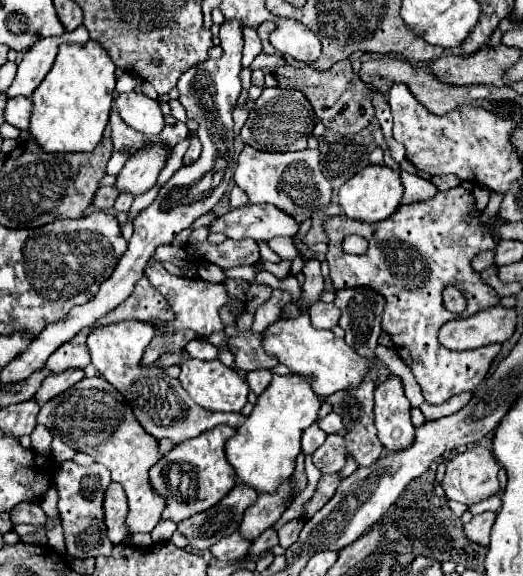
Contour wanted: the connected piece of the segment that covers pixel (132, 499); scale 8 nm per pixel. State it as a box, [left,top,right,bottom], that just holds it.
[37,377,165,535]

